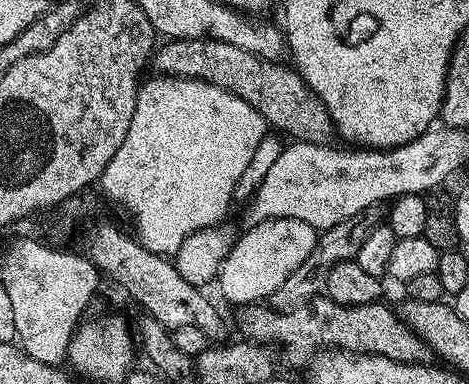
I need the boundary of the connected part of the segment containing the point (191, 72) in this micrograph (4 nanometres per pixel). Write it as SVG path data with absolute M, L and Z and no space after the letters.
M215 39L166 40L158 44L152 52L151 69L163 77L186 77L192 81L205 81L208 85L219 87L255 107L265 121L266 126L273 125L278 134L290 133L293 141L306 141L316 145L328 145L335 137L335 126L327 107L307 87L307 83L297 74L296 68L281 61L265 61L243 51L240 47L231 47Z

